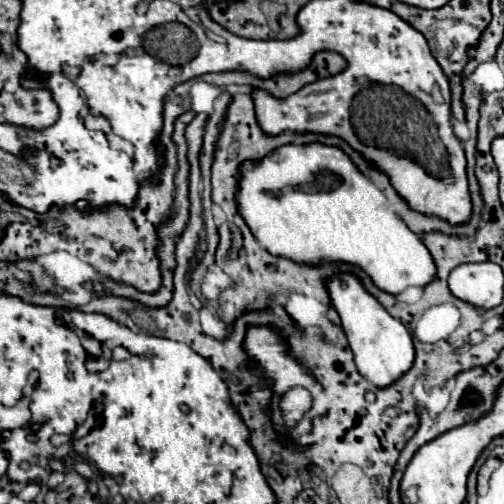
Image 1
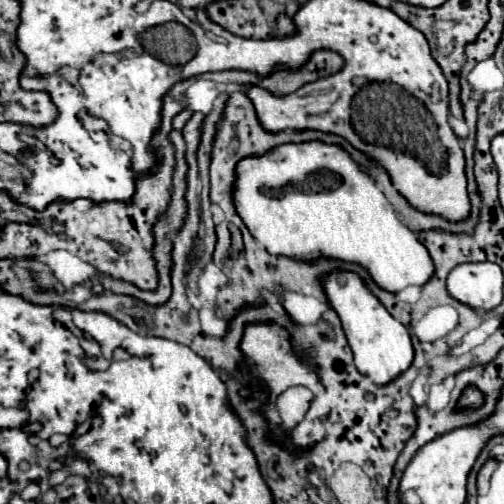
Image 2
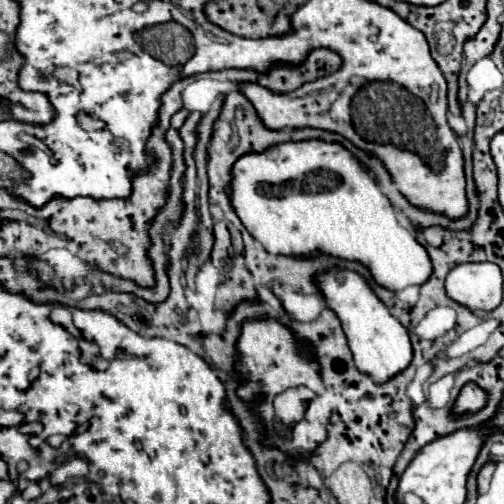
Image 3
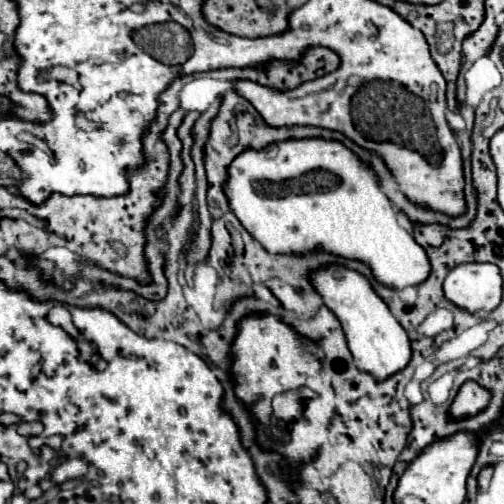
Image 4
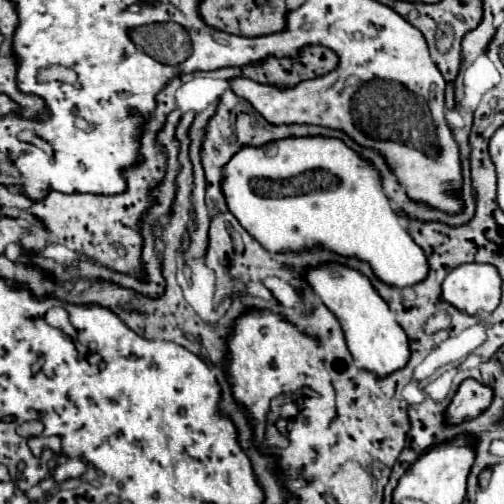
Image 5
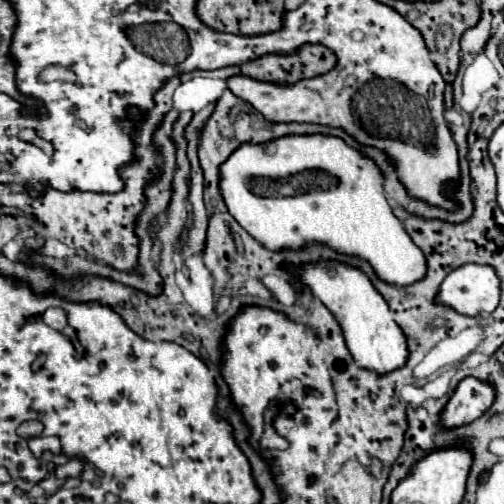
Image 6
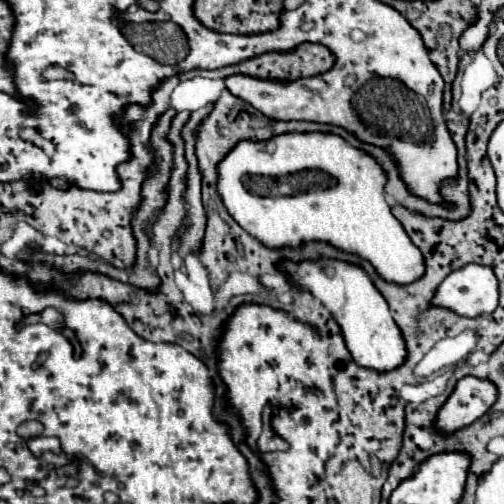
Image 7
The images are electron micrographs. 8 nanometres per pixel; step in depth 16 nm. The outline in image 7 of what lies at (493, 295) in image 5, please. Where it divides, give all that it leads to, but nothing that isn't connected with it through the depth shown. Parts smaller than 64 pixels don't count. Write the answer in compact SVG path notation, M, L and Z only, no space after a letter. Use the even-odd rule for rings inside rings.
M468 264L456 272L452 272L436 290L432 302L432 306L438 308L446 308L452 310L458 316L466 316L466 318L476 318L482 314L492 314L498 306L498 280L492 272L492 268L488 266L480 266L480 264Z

